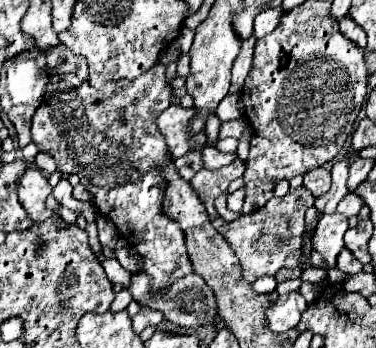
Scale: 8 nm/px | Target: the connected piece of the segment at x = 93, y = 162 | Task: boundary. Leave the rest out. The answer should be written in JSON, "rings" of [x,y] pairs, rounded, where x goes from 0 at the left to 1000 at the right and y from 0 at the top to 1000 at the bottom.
{"rings":[[[431,178],[410,184],[399,207],[383,207],[356,230],[298,230],[293,247],[266,259],[245,253],[229,230],[213,230],[197,213],[144,213],[122,247],[122,276],[112,282],[112,299],[101,305],[101,322],[90,322],[85,345],[85,402],[106,437],[122,437],[149,460],[154,494],[191,500],[191,489],[202,489],[213,529],[229,534],[266,615],[298,632],[324,678],[340,678],[346,707],[356,707],[378,741],[378,782],[404,799],[404,839],[441,833],[463,805],[511,782],[511,759],[495,724],[495,684],[484,678],[473,638],[452,632],[452,621],[431,609],[431,575],[441,552],[431,489],[452,477],[463,454],[441,425],[436,391],[415,368],[415,339],[452,305],[452,270],[457,264],[441,247]]]}

